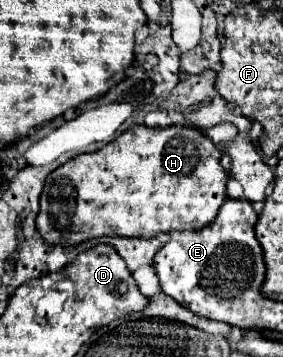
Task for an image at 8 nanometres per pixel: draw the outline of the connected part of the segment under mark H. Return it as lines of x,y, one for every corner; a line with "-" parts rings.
133,125
95,153
85,153
57,167
45,181
37,229
51,245
77,245
101,235
153,237
163,231
201,231
213,223
227,197
229,175
221,165
221,151
195,127

